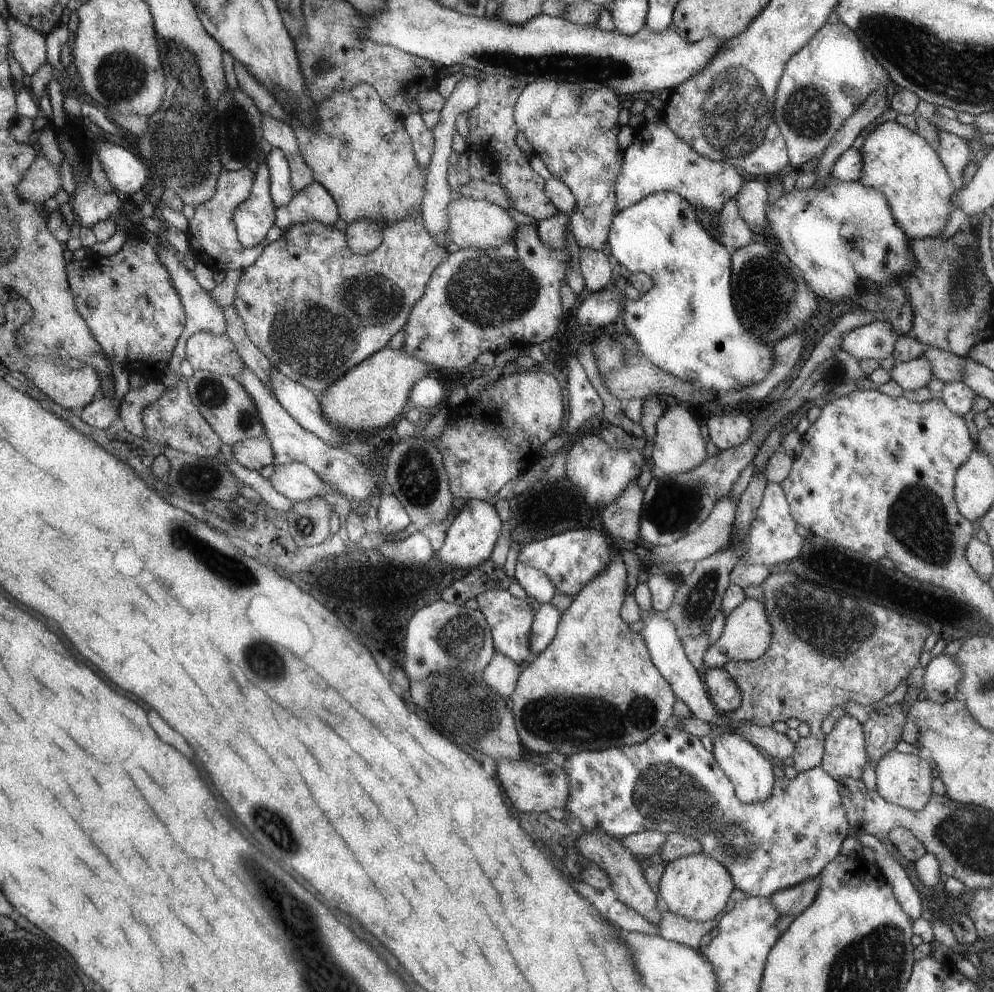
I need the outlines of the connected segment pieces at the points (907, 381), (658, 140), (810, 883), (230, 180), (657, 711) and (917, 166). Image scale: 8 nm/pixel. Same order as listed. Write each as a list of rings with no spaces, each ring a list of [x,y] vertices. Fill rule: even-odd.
[[[926,356],[915,358],[910,362],[896,363],[889,371],[891,379],[895,380],[904,391],[920,390],[934,380],[934,370]]]
[[[660,117],[658,122],[645,121],[636,128],[632,144],[624,150],[622,172],[617,178],[617,204],[621,210],[651,194],[672,191],[692,203],[697,210],[710,210],[718,214],[726,202],[741,192],[742,180],[744,178],[735,166],[698,154],[690,143],[684,142],[670,130],[664,117]]]
[[[819,877],[806,878],[806,881],[779,890],[771,894],[769,898],[770,902],[772,902],[782,914],[792,914],[792,916],[797,917],[816,900],[820,889],[821,882]]]
[[[247,166],[236,171],[222,170],[214,196],[206,200],[204,204],[196,206],[194,216],[189,220],[186,235],[190,250],[197,256],[197,261],[203,262],[213,271],[248,269],[261,257],[262,250],[265,250],[266,246],[282,236],[283,230],[280,230],[275,223],[268,230],[264,240],[256,246],[246,247],[238,238],[236,222],[233,220],[234,209],[242,201],[250,198],[250,190],[253,188],[255,177],[255,172],[252,172]]]
[[[618,544],[610,550],[610,564],[602,574],[575,596],[574,602],[561,613],[557,636],[549,648],[523,665],[512,695],[518,734],[532,755],[546,756],[553,748],[567,757],[583,750],[598,751],[610,747],[632,746],[644,742],[652,734],[669,725],[672,706],[676,702],[673,687],[658,667],[654,666],[645,639],[636,634],[620,618],[620,606],[626,596],[626,564],[618,556]]]
[[[886,121],[872,130],[861,150],[864,166],[857,181],[862,186],[880,190],[886,196],[898,226],[908,239],[938,236],[952,212],[952,179],[933,146],[919,133],[896,121]]]

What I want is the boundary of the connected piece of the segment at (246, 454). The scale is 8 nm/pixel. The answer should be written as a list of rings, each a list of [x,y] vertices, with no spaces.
[[[256,437],[236,442],[232,446],[234,458],[248,470],[260,470],[274,462],[272,443],[265,437]]]

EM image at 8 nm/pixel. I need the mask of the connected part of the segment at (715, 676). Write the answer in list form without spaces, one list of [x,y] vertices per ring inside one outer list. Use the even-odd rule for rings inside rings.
[[[704,668],[707,693],[721,713],[732,712],[742,704],[742,692],[724,668]]]

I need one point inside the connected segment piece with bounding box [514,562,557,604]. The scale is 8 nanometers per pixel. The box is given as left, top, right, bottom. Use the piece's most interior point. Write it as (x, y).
(536, 584)

